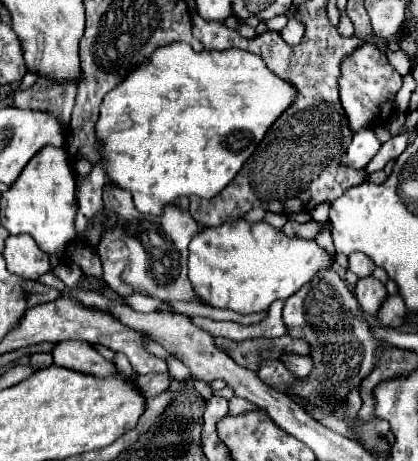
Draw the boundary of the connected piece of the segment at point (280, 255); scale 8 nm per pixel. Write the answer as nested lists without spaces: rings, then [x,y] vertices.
[[[239,218],[233,222],[223,222],[219,226],[203,226],[189,244],[189,280],[193,284],[195,296],[207,306],[233,310],[243,316],[267,312],[275,300],[287,300],[327,266],[331,266],[331,256],[315,240],[289,238],[279,228],[273,228],[263,220],[247,222]]]

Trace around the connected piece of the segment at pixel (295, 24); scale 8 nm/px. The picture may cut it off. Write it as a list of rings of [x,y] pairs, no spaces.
[[[291,18],[291,20],[287,22],[287,26],[281,30],[281,36],[283,36],[283,40],[285,40],[289,46],[297,46],[297,44],[301,42],[303,34],[305,34],[305,26],[303,26],[299,20],[295,20],[295,18]]]

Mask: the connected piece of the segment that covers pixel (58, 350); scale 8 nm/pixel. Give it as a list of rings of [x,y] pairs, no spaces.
[[[65,340],[53,348],[53,358],[57,366],[91,374],[97,378],[107,378],[117,374],[113,362],[107,362],[89,342],[79,340]]]

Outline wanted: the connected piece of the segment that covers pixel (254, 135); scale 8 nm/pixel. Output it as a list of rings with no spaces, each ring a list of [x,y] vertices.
[[[167,44],[147,64],[153,68],[135,68],[103,98],[97,120],[97,144],[109,182],[131,192],[135,208],[145,214],[157,216],[181,196],[213,198],[221,192],[297,94],[289,82],[269,72],[261,56],[245,50],[195,52],[189,44]]]

